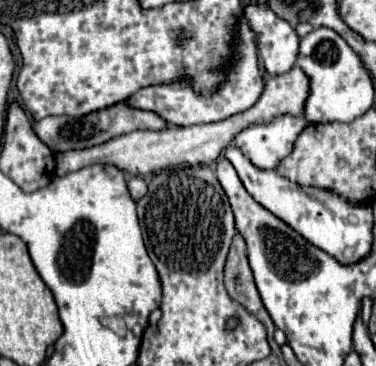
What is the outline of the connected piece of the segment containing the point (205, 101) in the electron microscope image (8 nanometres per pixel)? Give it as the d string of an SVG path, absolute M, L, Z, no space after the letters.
M242 16L236 28L236 50L234 58L236 62L228 68L224 84L216 92L204 92L196 94L188 82L174 82L164 86L148 86L140 88L128 98L128 104L136 104L136 108L148 108L150 112L156 112L160 118L164 118L168 124L174 126L192 126L192 124L206 124L216 120L226 120L228 116L234 116L236 112L248 110L262 94L262 76L258 70L258 56L256 56L256 44L254 44L254 32L250 30L246 18Z

